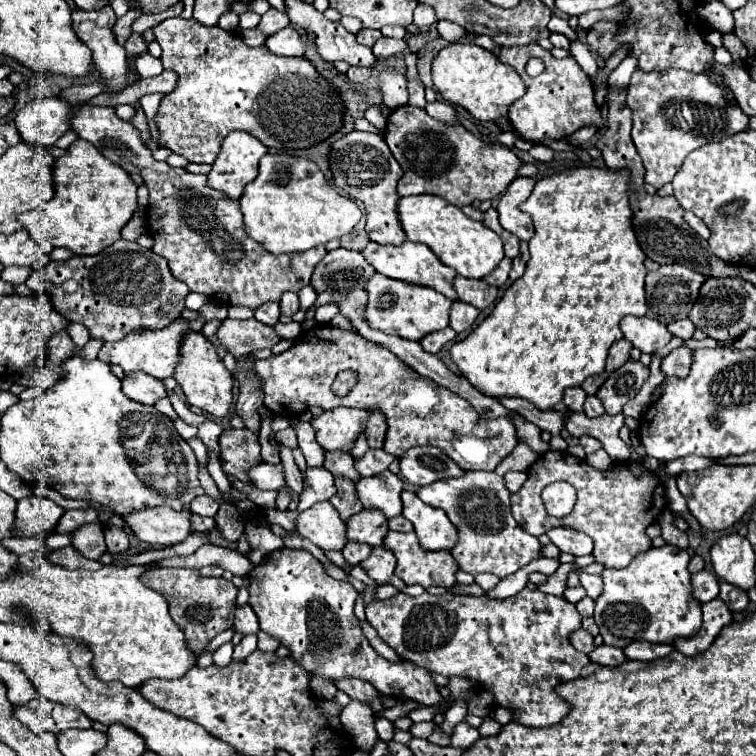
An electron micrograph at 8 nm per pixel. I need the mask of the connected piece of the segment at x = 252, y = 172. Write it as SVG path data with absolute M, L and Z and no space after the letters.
M231 131L221 145L221 151L209 171L209 185L221 189L231 199L239 199L243 187L257 177L259 159L267 153L267 147L249 137L245 131Z

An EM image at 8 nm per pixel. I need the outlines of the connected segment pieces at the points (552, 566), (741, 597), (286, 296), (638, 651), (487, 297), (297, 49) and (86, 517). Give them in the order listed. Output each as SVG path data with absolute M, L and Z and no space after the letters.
M541 557L541 559L531 561L529 565L525 565L525 569L531 569L531 573L533 573L533 571L541 571L541 573L545 573L545 575L553 575L553 573L557 571L559 565L561 565L559 559L547 559L547 557Z
M721 581L721 593L719 597L725 601L729 611L745 611L749 605L749 597L745 591L729 585L727 581Z
M283 293L279 305L281 305L281 315L287 315L287 317L295 315L299 311L299 297L297 297L297 293Z
M633 641L633 645L627 645L623 651L629 659L653 661L653 659L669 655L671 651L675 651L675 647L673 645L649 645L645 641Z
M457 275L453 281L453 289L457 291L457 299L463 303L471 303L477 309L489 307L497 299L497 287L487 285L483 279L467 279Z
M285 27L265 39L265 47L275 55L293 55L301 57L305 53L305 43L301 39L301 33L293 27Z
M91 507L87 509L71 509L71 511L65 511L61 521L57 523L57 533L71 533L73 529L81 527L83 523L99 523L99 513Z

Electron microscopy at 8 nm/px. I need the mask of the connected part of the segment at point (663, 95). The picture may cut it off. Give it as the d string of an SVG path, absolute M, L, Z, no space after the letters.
M669 69L669 73L641 73L635 71L627 89L627 107L633 111L633 143L637 147L637 153L643 159L645 165L645 183L651 183L655 189L663 187L665 183L673 181L675 173L679 171L685 157L695 151L701 145L707 145L711 141L723 141L725 137L731 137L739 131L747 129L749 117L739 107L729 107L725 101L725 93L719 85L709 81L705 75L695 75L689 71Z

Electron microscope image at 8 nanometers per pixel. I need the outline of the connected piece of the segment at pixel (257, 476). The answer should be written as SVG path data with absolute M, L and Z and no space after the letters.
M268 463L253 465L247 471L247 477L251 479L251 483L257 489L271 489L271 491L275 491L275 489L279 489L279 487L285 485L285 474L282 463L276 465Z

